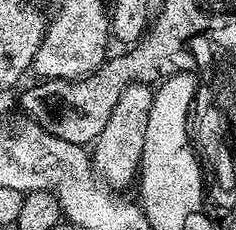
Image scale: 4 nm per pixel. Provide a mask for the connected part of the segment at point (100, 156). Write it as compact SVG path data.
M145 81L132 83L123 93L123 97L119 97L119 105L111 109L111 117L103 133L92 144L91 158L96 174L117 187L125 187L132 179L134 182L138 178L143 141L147 141L147 121L151 117L155 94L154 88L151 88L153 87Z

